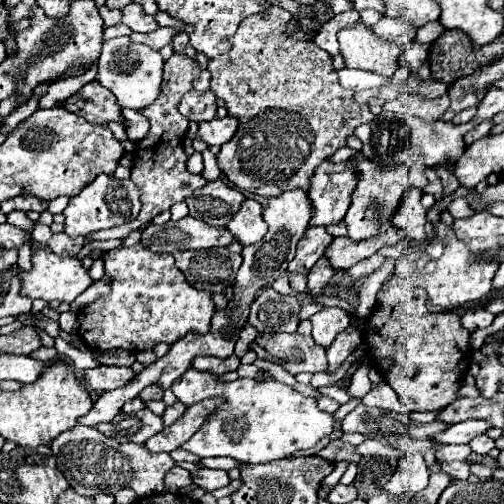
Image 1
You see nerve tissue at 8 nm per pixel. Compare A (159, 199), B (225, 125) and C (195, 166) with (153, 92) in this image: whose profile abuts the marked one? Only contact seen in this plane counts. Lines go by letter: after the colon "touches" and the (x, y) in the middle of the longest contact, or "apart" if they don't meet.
A: touches (161, 88)
B: apart
C: apart

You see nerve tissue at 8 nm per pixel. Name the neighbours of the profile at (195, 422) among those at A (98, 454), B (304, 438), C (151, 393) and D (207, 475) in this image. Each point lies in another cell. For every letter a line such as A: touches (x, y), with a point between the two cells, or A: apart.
A: touches (154, 452)
B: touches (207, 414)
C: apart
D: apart

